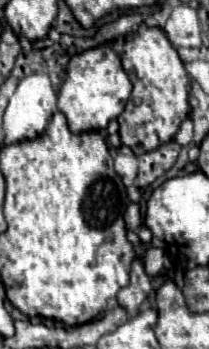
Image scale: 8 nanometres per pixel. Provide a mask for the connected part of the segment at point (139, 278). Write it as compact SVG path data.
M140 255L140 257L136 257L132 261L130 285L124 287L118 293L118 303L122 307L126 307L130 315L136 315L140 305L142 305L142 301L148 297L150 291L152 291L152 283L150 283L150 277L144 271L144 255Z

